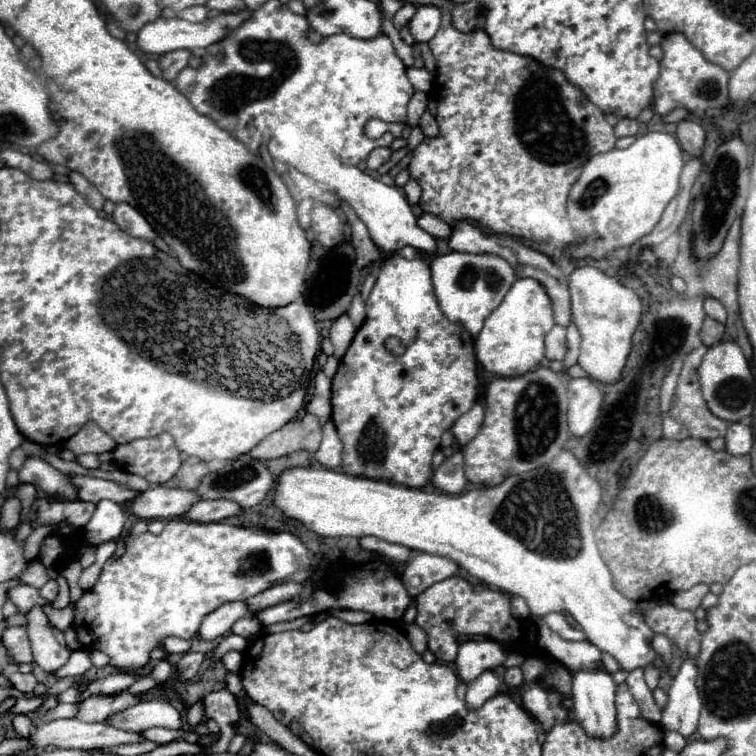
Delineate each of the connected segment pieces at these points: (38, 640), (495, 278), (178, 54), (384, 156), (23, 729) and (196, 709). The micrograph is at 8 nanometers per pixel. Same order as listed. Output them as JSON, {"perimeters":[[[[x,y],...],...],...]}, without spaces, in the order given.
{"perimeters":[[[[36,605],[28,615],[28,635],[30,635],[30,643],[32,643],[32,653],[34,653],[34,661],[48,673],[58,671],[62,665],[66,665],[70,651],[68,647],[60,645],[54,635],[52,629],[48,625],[48,617],[42,613],[40,605]]],[[[452,251],[448,255],[436,255],[430,263],[432,267],[432,283],[440,303],[442,313],[452,321],[460,323],[466,333],[478,337],[484,327],[484,321],[496,307],[504,301],[506,293],[516,281],[516,273],[508,261],[496,255],[472,255]]],[[[170,51],[158,57],[160,69],[162,69],[162,77],[166,81],[174,81],[176,75],[188,65],[190,59],[190,51]]],[[[378,147],[378,149],[374,149],[374,151],[368,155],[368,159],[366,159],[368,171],[376,171],[382,163],[386,163],[386,161],[390,159],[390,155],[392,155],[392,149],[390,149],[390,147]]],[[[16,715],[14,717],[14,727],[16,727],[20,737],[28,737],[30,731],[32,731],[32,723],[30,723],[30,719],[26,715]]],[[[196,703],[188,709],[188,715],[186,715],[186,723],[190,725],[190,729],[194,729],[198,723],[202,723],[202,717],[204,717],[204,707],[202,703]]]]}

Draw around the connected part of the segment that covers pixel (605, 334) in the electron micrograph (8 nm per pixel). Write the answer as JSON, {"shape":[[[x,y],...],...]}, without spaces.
{"shape":[[[578,267],[570,275],[570,295],[572,321],[582,335],[578,365],[594,381],[616,383],[622,377],[622,369],[632,349],[632,335],[640,323],[640,297],[616,277],[608,277],[596,267]]]}

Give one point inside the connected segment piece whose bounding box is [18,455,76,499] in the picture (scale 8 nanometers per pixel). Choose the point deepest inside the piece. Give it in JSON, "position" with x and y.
{"position":[35,470]}

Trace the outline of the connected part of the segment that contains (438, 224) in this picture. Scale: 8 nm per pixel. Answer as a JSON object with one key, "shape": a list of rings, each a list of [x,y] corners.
{"shape":[[[424,213],[420,219],[418,219],[418,225],[428,231],[430,235],[434,235],[436,239],[448,239],[452,235],[452,227],[448,223],[444,223],[442,219],[438,219],[436,215],[428,215]]]}

